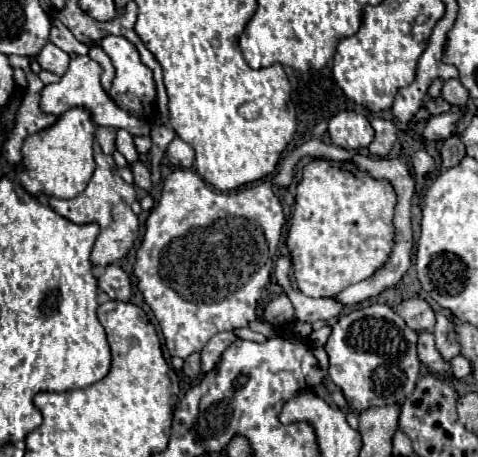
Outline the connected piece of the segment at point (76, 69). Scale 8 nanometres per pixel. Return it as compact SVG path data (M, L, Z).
M77 55L75 59L71 59L71 65L67 69L67 73L57 81L57 83L51 83L51 85L45 85L43 91L39 93L41 95L41 101L39 105L43 107L43 111L47 111L49 115L61 115L65 113L67 109L73 109L73 107L83 107L91 113L91 119L95 125L101 125L101 127L115 127L115 129L127 129L131 135L149 135L149 125L147 121L141 121L141 119L135 119L131 117L129 113L125 113L123 109L119 109L111 97L105 93L105 89L101 87L101 65L97 61L93 61L91 57L87 55Z

